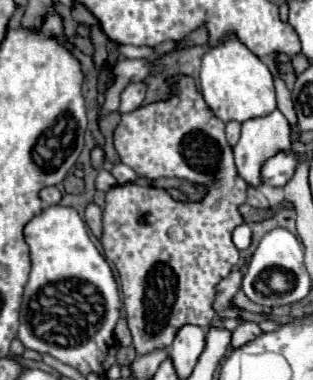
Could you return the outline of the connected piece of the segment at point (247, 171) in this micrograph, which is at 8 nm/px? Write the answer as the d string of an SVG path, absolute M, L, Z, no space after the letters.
M275 108L271 114L249 118L241 124L241 138L233 148L239 176L251 184L257 184L257 168L265 156L273 156L277 148L291 148L291 126L287 118Z

